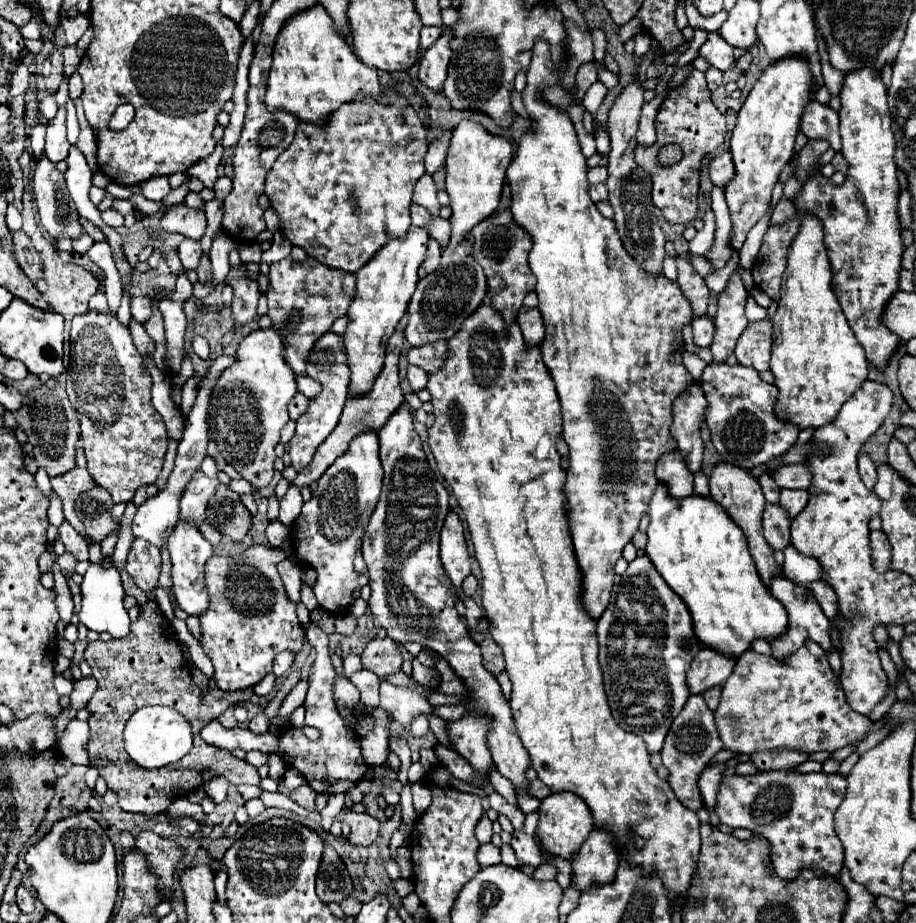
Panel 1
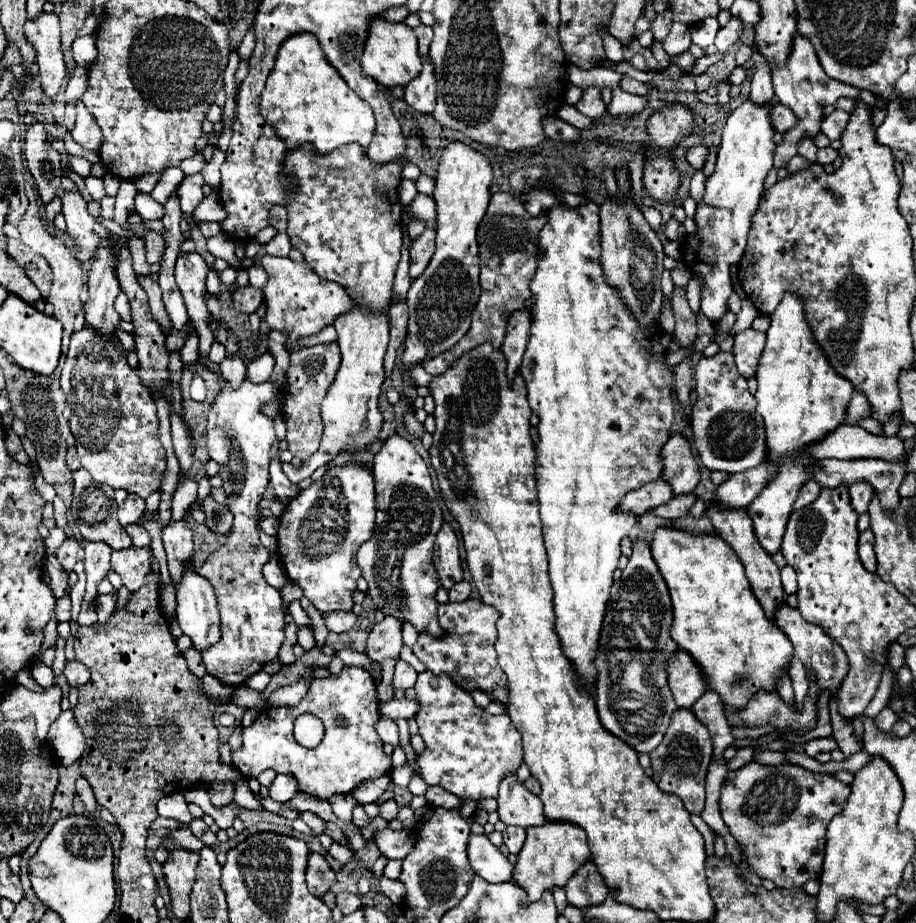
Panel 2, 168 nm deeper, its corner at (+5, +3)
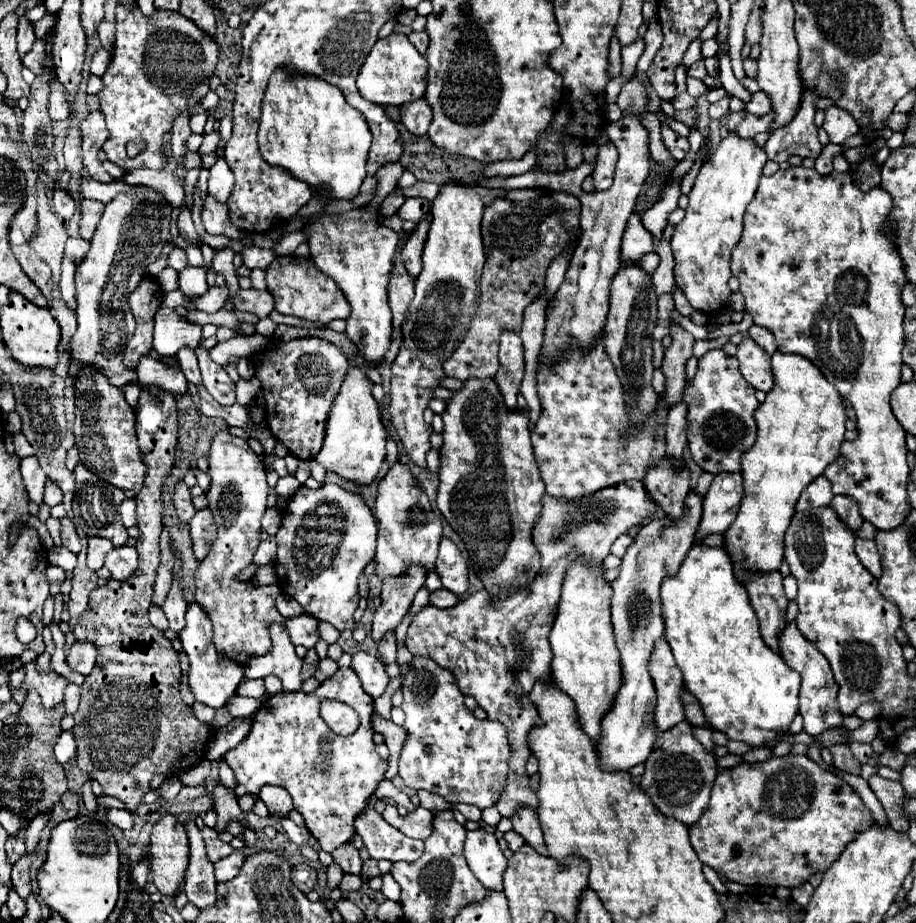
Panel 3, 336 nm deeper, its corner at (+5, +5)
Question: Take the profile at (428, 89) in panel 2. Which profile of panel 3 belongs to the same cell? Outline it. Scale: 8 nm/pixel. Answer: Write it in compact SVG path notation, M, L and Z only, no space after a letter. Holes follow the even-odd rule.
M424 99L420 101L412 101L412 103L406 103L402 109L402 123L404 127L414 135L414 137L420 137L420 135L426 135L428 133L428 127L430 127L430 121L432 121L432 109L428 107L428 103Z

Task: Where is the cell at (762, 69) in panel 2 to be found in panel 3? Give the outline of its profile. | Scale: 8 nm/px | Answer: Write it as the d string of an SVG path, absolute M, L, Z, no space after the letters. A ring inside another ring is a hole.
M764 91L754 93L754 95L752 95L752 101L746 105L746 111L748 111L748 113L760 115L760 117L762 117L764 113L770 113L770 109L772 109L772 105L770 105L768 95L766 95Z

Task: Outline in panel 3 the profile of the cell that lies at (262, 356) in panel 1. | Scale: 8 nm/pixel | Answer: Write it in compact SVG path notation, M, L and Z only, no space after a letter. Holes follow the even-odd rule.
M226 429L220 431L212 439L210 449L210 469L208 475L212 479L210 489L206 491L208 509L214 515L218 535L212 541L212 547L204 561L200 561L194 581L196 581L196 603L206 609L208 619L214 627L214 645L220 657L232 657L236 663L246 665L248 657L258 657L270 651L270 635L268 625L274 621L284 621L286 629L290 631L290 639L294 645L304 645L308 649L316 647L318 635L318 621L312 617L302 619L284 619L276 611L276 599L282 595L277 583L256 587L250 580L236 581L236 575L252 565L252 555L260 543L260 519L266 513L266 499L268 499L268 485L266 485L266 471L260 465L260 455L256 455L246 439L232 437Z

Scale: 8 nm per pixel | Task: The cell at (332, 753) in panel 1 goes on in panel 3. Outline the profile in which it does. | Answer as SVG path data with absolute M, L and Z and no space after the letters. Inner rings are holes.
M350 667L338 669L314 693L298 691L298 693L272 695L266 703L260 705L248 737L236 749L232 749L224 755L226 763L230 765L230 769L234 771L234 777L236 777L236 789L234 789L236 797L242 797L246 793L258 797L258 793L264 785L278 785L278 787L286 789L294 799L294 809L304 817L308 831L320 841L322 851L334 853L338 847L350 843L352 837L356 835L354 821L364 811L368 799L372 797L372 793L376 791L378 783L384 779L384 773L388 769L388 761L378 757L378 753L374 751L374 741L372 741L374 731L370 727L372 713L374 713L372 697L362 689L358 675ZM324 699L334 699L334 701L342 701L342 703L350 705L362 719L358 731L348 737L342 737L342 735L336 735L334 731L330 731L328 725L324 723L324 719L320 717L320 703Z

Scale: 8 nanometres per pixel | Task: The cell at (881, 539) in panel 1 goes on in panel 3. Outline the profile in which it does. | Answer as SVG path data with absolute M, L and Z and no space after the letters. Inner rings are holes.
M856 539L856 555L862 561L862 565L878 579L882 573L880 567L880 557L878 557L878 549L874 541L866 541L866 539Z

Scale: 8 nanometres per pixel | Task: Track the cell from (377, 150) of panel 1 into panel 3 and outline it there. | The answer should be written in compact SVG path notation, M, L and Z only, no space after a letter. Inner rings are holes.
M322 213L322 219L304 227L308 247L316 267L332 277L344 291L352 313L346 319L346 335L358 347L364 361L380 365L392 343L392 313L388 307L388 281L392 271L392 257L398 247L398 233L380 225L382 219L370 223L350 221L342 225Z

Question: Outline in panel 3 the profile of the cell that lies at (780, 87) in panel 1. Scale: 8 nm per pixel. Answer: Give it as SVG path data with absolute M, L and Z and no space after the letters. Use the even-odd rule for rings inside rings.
M728 135L722 139L714 157L702 165L694 187L688 193L690 203L686 217L680 225L676 225L670 245L676 261L676 285L696 311L712 313L730 299L730 255L740 241L742 215L756 193L764 163L766 153L760 145L756 145L752 139Z

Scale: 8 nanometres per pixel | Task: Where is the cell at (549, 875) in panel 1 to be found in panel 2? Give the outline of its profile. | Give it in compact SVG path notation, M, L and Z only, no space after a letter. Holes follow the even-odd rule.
M470 835L468 859L474 873L490 883L502 883L514 875L514 865L490 843L486 835Z

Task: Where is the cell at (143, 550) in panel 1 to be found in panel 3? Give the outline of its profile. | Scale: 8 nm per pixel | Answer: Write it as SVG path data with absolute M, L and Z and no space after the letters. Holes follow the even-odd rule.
M128 545L112 549L106 557L106 567L110 569L112 577L118 581L128 579L134 573L136 565L138 565L138 553L134 547L128 547Z

